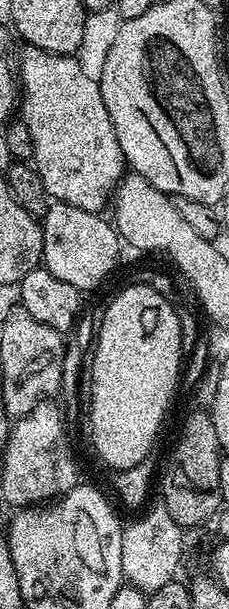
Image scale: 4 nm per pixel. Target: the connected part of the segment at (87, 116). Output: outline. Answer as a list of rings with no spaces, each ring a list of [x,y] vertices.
[[[28,45],[20,53],[20,67],[18,63],[18,109],[22,111],[22,120],[29,128],[30,138],[33,139],[33,153],[31,160],[34,168],[42,179],[42,185],[53,202],[64,201],[70,207],[82,207],[82,211],[103,214],[110,198],[114,192],[114,186],[126,172],[126,162],[122,155],[122,147],[118,147],[118,135],[114,135],[114,123],[110,123],[110,111],[106,111],[106,103],[102,103],[102,91],[100,90],[99,80],[86,75],[80,68],[77,58],[72,55],[62,53],[47,53],[38,47]]]

